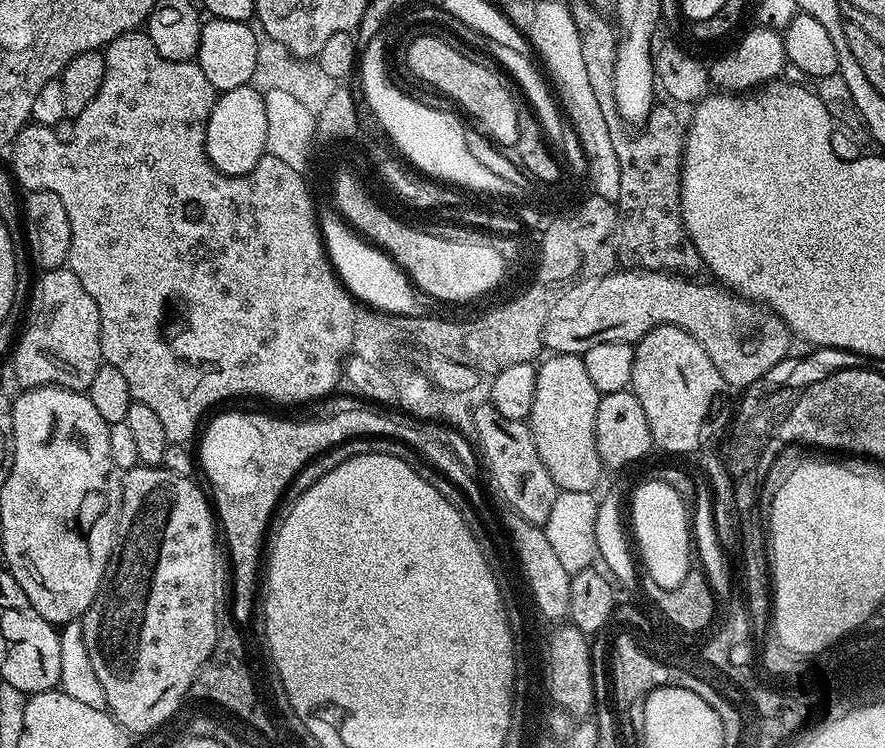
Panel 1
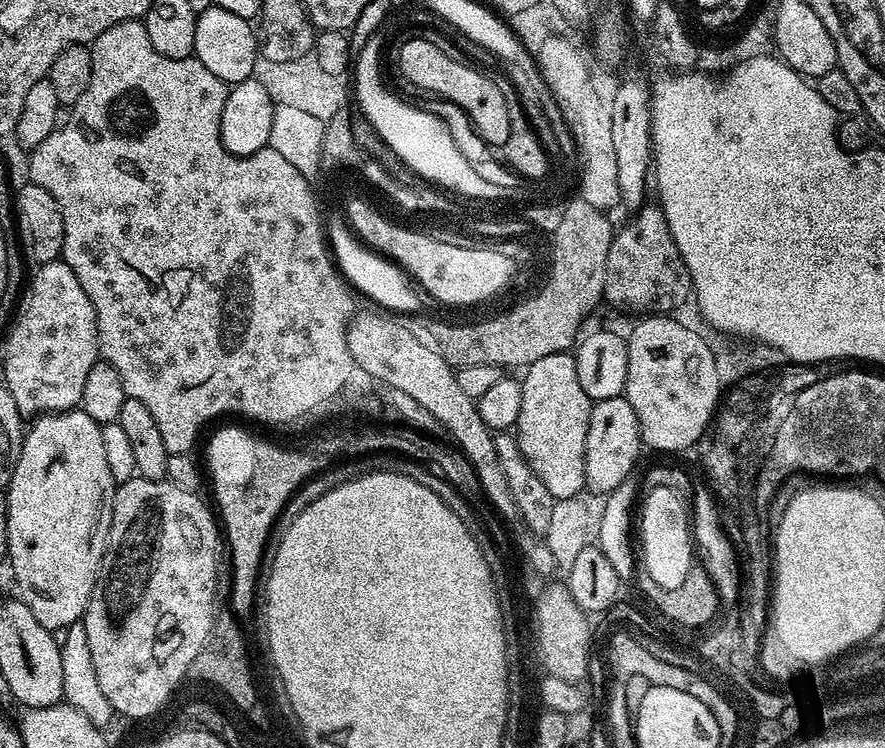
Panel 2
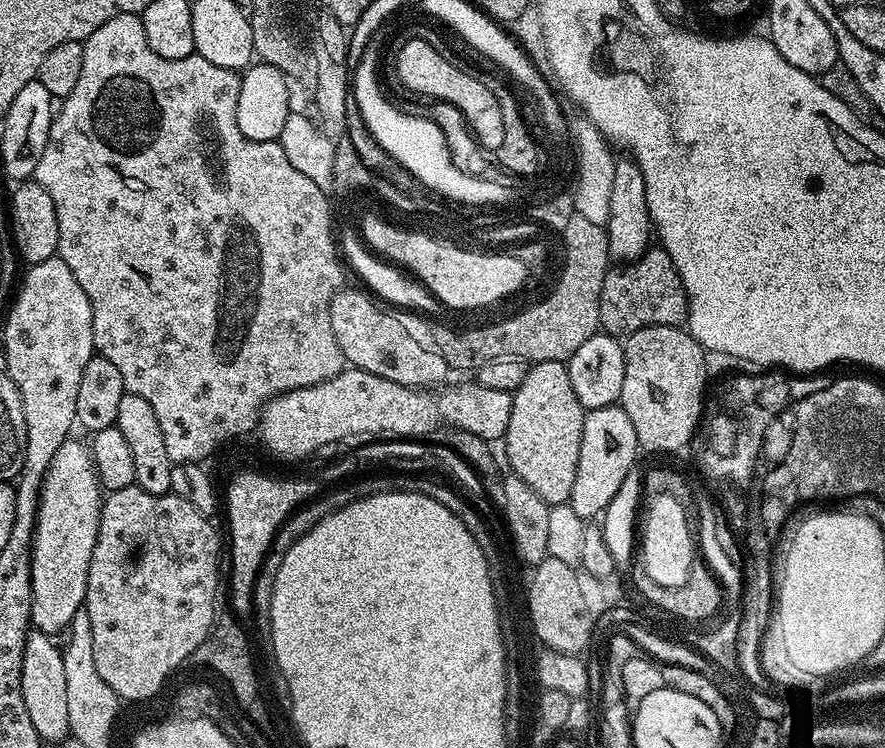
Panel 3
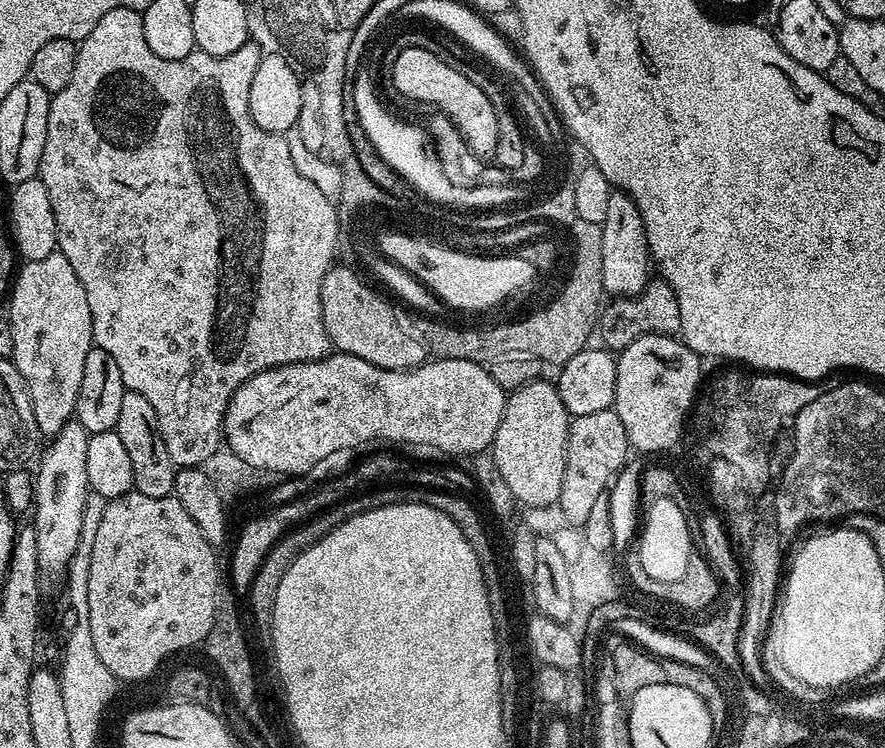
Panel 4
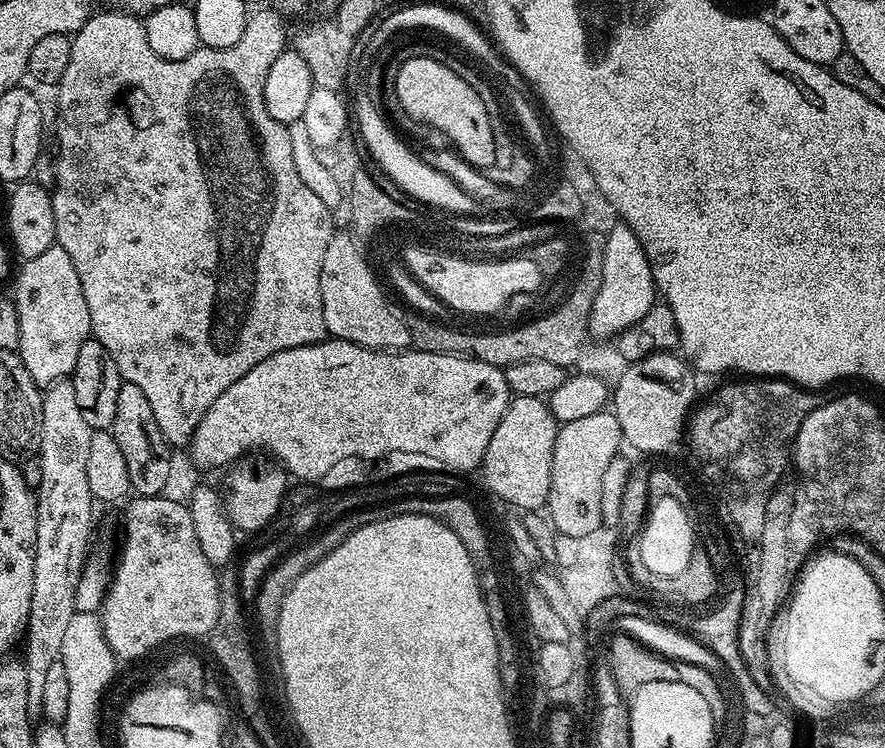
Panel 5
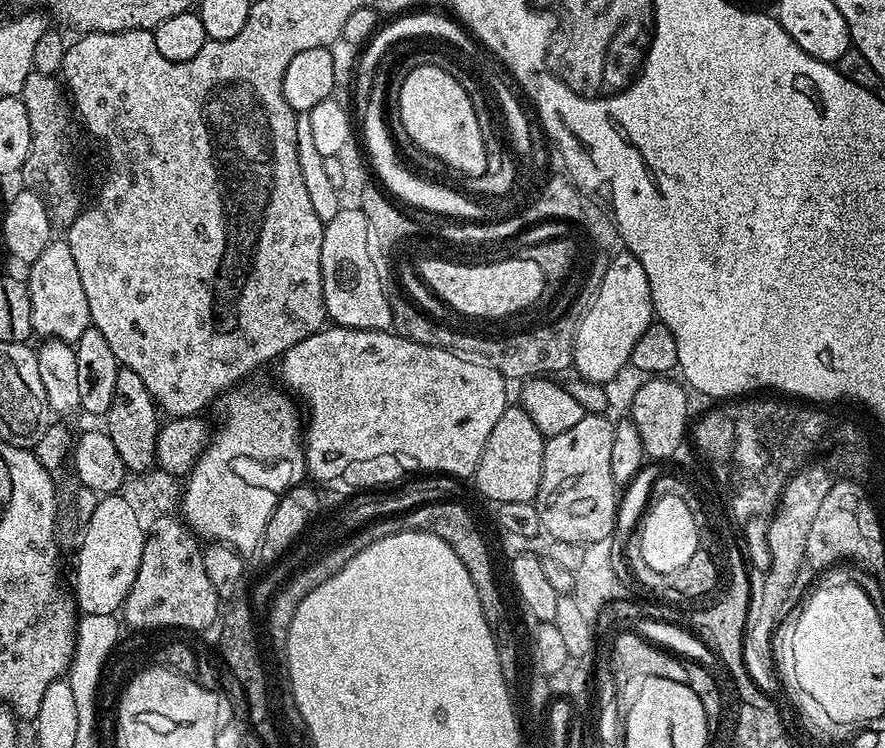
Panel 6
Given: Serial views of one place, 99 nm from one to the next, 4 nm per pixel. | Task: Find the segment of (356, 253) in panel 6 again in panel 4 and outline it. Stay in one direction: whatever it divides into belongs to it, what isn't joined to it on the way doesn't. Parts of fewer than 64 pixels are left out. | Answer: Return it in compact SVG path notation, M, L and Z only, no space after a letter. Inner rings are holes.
M333 265L323 279L323 322L333 347L383 369L412 369L427 361L428 353L420 342L407 334L393 308L378 296L350 268Z

